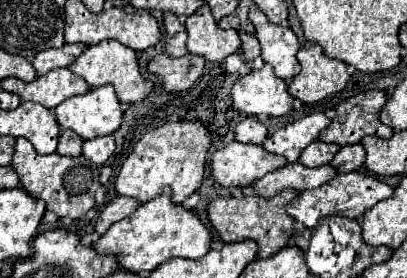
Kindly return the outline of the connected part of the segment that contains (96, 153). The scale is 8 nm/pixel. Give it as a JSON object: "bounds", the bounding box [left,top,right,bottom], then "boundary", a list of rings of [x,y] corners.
{"bounds":[82,136,114,166],"boundary":[[[100,136],[92,140],[84,140],[82,156],[92,160],[94,164],[102,166],[114,152],[114,136]]]}

